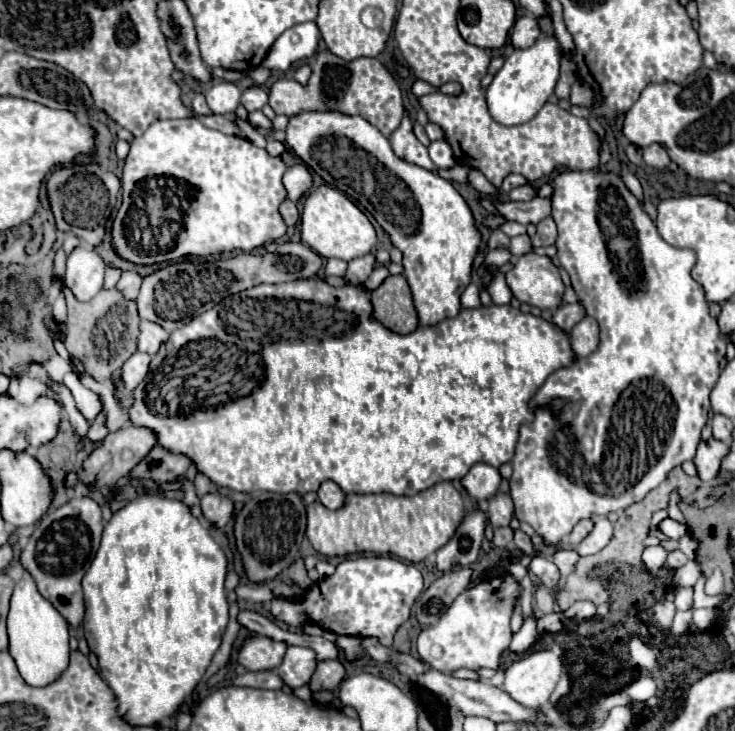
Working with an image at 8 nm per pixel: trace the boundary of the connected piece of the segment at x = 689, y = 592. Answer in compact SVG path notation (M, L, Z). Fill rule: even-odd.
M677 587L674 593L674 604L677 610L693 608L693 588Z

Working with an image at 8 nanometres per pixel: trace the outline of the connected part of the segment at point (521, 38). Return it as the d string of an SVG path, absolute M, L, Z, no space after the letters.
M521 16L511 28L511 46L513 48L529 48L541 36L541 28L533 16Z

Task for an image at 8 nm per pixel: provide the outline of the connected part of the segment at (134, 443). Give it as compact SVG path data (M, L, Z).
M125 426L125 428L117 430L117 432L109 432L107 438L83 460L81 470L73 470L73 472L69 472L65 476L65 486L71 488L71 486L75 486L79 482L79 478L83 478L83 484L89 486L89 488L93 488L93 490L109 488L113 484L117 484L117 480L125 478L131 472L131 468L135 464L139 464L155 444L157 444L157 438L147 428Z

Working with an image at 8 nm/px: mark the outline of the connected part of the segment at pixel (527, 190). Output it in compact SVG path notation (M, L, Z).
M525 184L525 186L513 188L513 190L509 192L509 198L511 198L511 200L529 200L529 198L533 198L535 194L537 194L535 188L533 188L531 184Z

